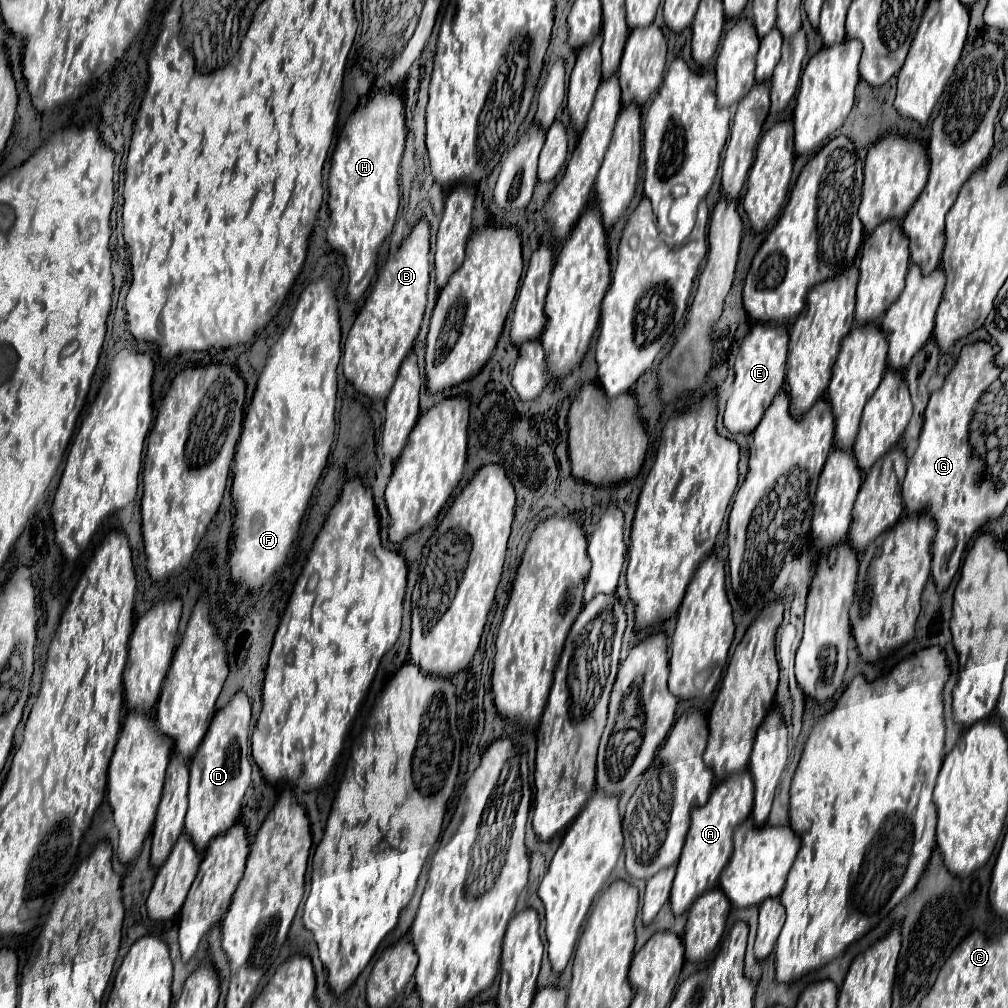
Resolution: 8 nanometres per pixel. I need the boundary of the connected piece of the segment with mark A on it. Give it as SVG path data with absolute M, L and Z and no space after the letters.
M744 769L742 773L728 775L722 783L718 783L704 807L692 809L686 845L678 861L670 895L670 905L674 915L682 915L692 905L692 901L700 897L700 893L718 887L720 871L724 869L728 857L732 855L732 831L750 815L752 803L754 803L754 783L750 771Z

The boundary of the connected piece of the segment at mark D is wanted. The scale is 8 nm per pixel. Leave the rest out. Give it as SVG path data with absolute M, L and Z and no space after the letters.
M238 691L230 699L230 703L214 715L196 755L190 761L190 787L188 787L190 803L184 831L190 835L198 853L204 853L210 839L230 829L240 817L242 797L250 785L248 737L250 737L250 701L244 691Z

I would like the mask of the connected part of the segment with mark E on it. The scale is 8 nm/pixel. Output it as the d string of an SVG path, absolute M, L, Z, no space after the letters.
M754 323L750 333L742 339L734 361L734 373L736 373L734 389L724 411L724 427L730 433L748 435L756 429L764 411L770 405L770 399L774 399L774 395L784 383L786 349L788 349L788 329L778 323Z

